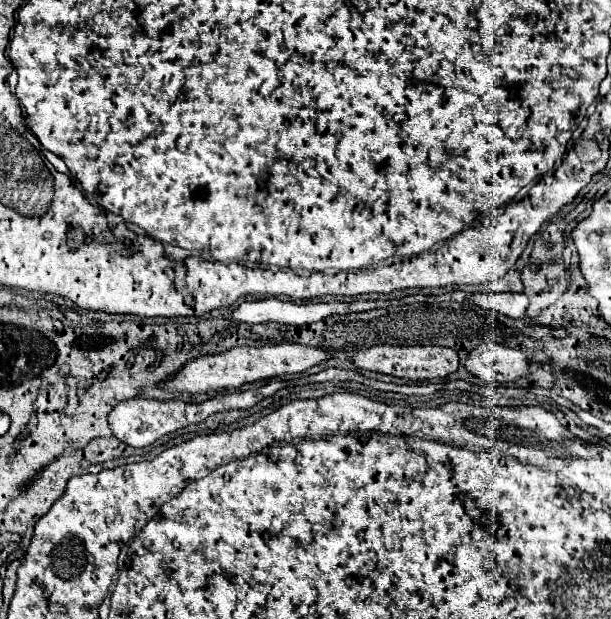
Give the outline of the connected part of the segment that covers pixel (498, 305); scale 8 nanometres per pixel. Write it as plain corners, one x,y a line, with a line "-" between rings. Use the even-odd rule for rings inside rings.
503,292
503,294
467,294
467,300
483,306
487,310
501,312
511,318
523,318
525,308
527,308
527,296
525,294
513,294
513,292

